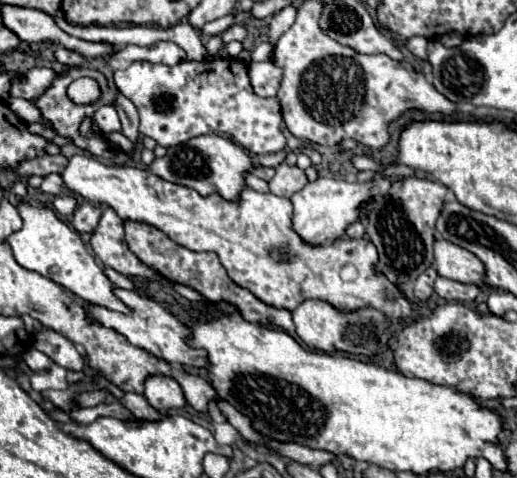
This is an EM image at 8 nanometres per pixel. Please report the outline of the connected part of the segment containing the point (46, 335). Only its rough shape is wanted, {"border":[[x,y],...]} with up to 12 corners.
{"border":[[52,329],[36,333],[32,345],[54,363],[80,371],[76,345]]}

